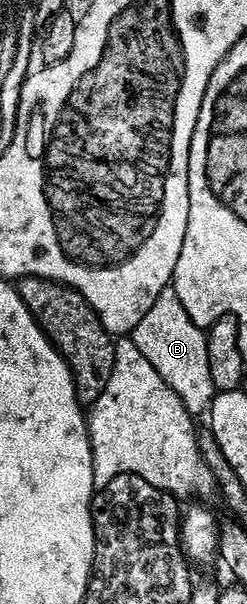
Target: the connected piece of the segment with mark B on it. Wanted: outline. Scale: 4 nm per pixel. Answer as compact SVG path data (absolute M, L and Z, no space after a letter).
M171 285L158 294L145 317L130 333L130 338L158 374L162 375L162 380L178 394L188 412L198 416L211 407L216 391L210 379L209 359L206 358L207 333L193 322Z

